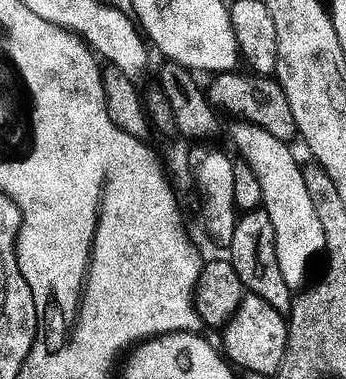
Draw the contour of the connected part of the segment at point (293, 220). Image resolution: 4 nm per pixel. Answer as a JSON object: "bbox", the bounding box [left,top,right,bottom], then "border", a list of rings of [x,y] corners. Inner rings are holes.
{"bbox":[234,121,326,292],"border":[[[245,121],[238,124],[234,143],[242,150],[244,162],[252,165],[252,169],[256,169],[256,177],[260,177],[260,189],[264,189],[264,210],[268,217],[272,217],[272,226],[276,228],[276,257],[280,257],[280,273],[284,273],[284,281],[288,281],[291,292],[301,292],[307,286],[310,262],[326,250],[324,225],[320,225],[318,210],[312,201],[312,193],[308,193],[306,178],[296,162],[295,152],[290,152],[287,144],[272,137],[264,128]]]}

